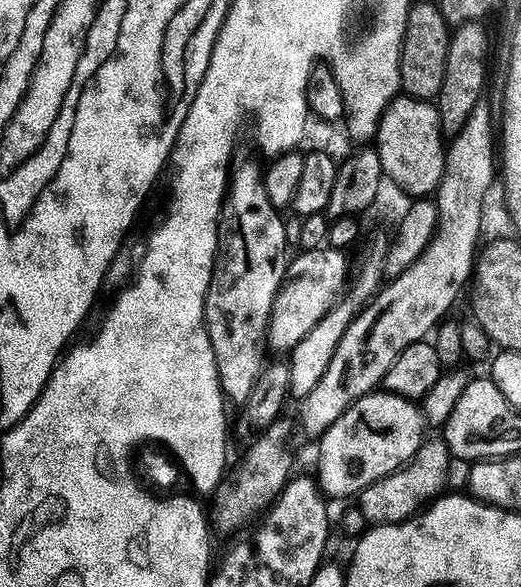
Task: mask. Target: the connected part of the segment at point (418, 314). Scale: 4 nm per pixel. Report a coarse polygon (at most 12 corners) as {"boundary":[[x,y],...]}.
{"boundary":[[490,104],[446,150],[439,230],[302,398],[323,434],[426,342],[468,284],[497,171]]}

